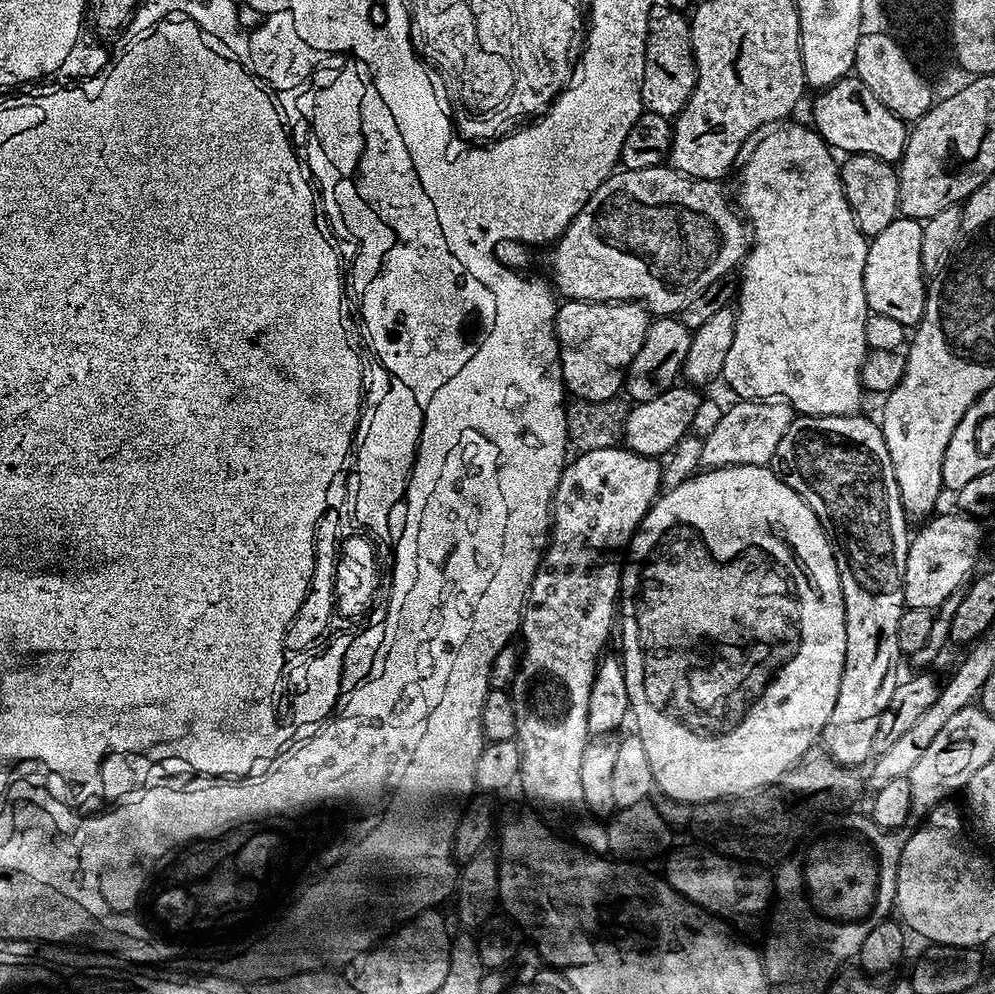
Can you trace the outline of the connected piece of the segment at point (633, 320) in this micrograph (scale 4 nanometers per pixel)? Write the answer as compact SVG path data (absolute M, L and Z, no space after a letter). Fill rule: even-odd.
M565 303L550 320L550 338L563 395L572 400L606 400L617 395L626 365L640 343L642 320L632 310Z

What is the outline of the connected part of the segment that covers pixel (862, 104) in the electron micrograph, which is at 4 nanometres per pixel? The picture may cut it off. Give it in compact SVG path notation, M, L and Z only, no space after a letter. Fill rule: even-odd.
M837 74L819 88L808 100L806 119L829 148L844 152L873 152L875 156L885 158L895 157L902 139L901 121L885 110L851 74Z

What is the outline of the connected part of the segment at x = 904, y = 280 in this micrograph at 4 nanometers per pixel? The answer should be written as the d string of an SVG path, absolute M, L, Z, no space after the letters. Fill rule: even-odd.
M889 218L875 229L864 241L862 266L860 267L860 297L864 300L865 309L890 314L901 322L918 308L918 288L916 292L916 251L918 250L918 224L915 220L898 220Z

